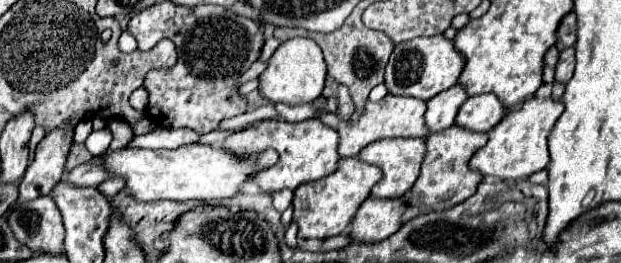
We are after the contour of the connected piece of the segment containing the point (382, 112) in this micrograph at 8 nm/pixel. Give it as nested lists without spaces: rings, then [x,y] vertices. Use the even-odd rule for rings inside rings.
[[[384,96],[380,102],[368,102],[366,104],[366,112],[362,114],[362,118],[356,124],[348,124],[344,120],[340,120],[334,112],[322,112],[318,118],[334,128],[340,134],[340,142],[338,142],[338,154],[342,158],[350,158],[350,156],[358,156],[358,152],[368,146],[370,142],[382,140],[382,138],[410,138],[410,136],[420,136],[426,138],[428,130],[424,126],[424,112],[426,112],[426,102],[418,100],[418,98],[404,98],[404,96]]]

